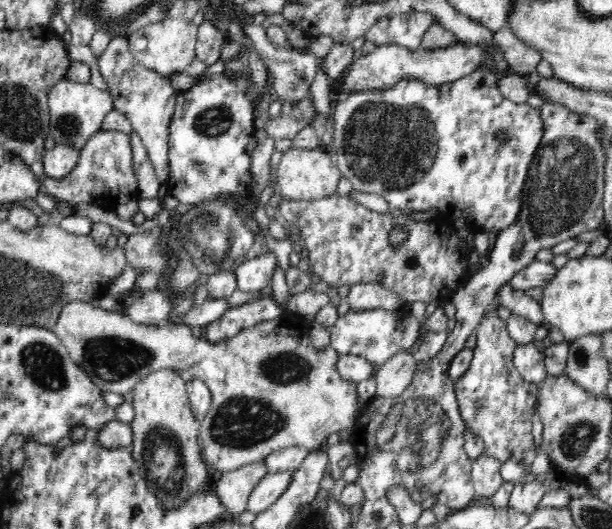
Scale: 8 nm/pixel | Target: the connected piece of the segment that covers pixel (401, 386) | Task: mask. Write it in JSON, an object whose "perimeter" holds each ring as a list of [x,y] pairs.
{"perimeter":[[[401,350],[393,354],[379,370],[375,371],[375,397],[395,398],[399,396],[411,384],[416,364],[417,361],[409,350]]]}

